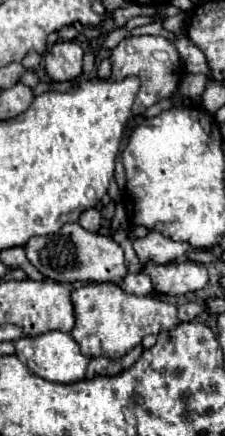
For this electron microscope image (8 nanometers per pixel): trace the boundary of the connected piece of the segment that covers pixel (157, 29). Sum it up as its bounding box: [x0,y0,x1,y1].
[130,22,175,39]

